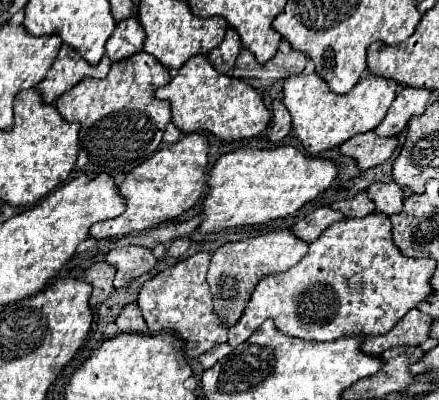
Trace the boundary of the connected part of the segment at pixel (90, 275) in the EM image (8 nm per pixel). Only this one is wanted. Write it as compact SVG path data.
M96 262L96 264L92 264L92 266L84 272L82 280L90 282L90 286L94 288L94 290L92 290L92 296L90 296L90 306L102 304L102 300L104 300L106 296L110 296L110 292L114 290L114 288L112 288L114 268L108 266L106 262Z

